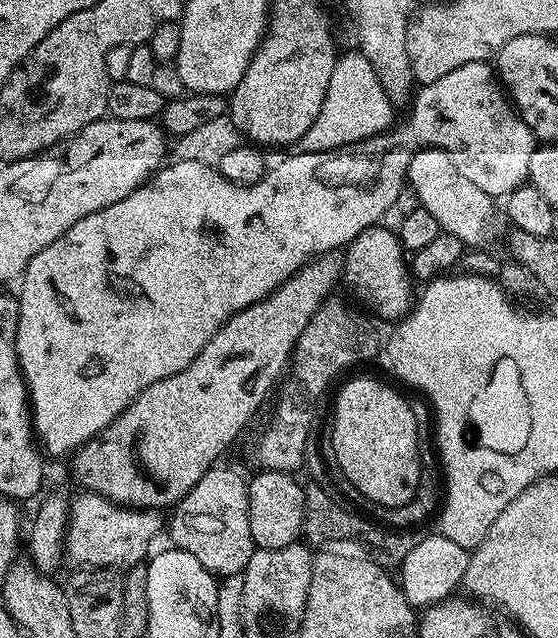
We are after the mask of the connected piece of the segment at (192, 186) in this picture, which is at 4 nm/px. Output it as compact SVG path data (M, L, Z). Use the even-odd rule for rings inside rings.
M464 63L464 67L456 67L456 71L448 71L448 75L444 75L444 79L436 79L432 83L422 85L421 88L413 94L412 100L409 102L408 110L410 114L407 115L406 121L399 120L397 124L386 130L385 133L377 133L375 137L369 137L363 141L357 141L351 145L343 145L340 149L329 149L323 153L300 153L297 151L291 152L291 157L286 157L278 166L267 168L266 173L259 181L251 185L237 185L228 179L224 179L224 175L213 165L205 165L204 163L196 163L195 161L179 161L175 160L174 165L167 164L165 167L158 170L149 181L145 181L140 187L136 187L136 191L132 191L128 195L124 195L124 199L120 199L120 203L112 203L112 207L104 207L100 211L96 211L92 215L84 215L84 219L80 219L80 223L76 223L76 227L68 227L68 231L64 235L60 235L60 239L56 239L56 243L48 243L48 247L44 247L44 251L40 251L40 255L36 255L32 259L32 263L28 263L26 272L20 278L20 286L22 290L17 290L16 296L18 299L18 326L16 327L16 355L18 356L18 365L22 368L22 377L26 381L26 392L30 394L30 412L34 419L34 431L40 442L41 448L47 454L50 453L54 457L62 457L73 454L74 450L78 449L84 443L88 443L93 437L103 433L105 429L110 426L128 406L138 398L141 393L148 387L152 387L152 383L160 383L160 379L168 379L168 375L176 375L176 371L184 371L184 367L188 367L188 363L192 363L192 359L196 359L196 355L200 355L200 351L204 351L204 343L208 343L208 339L212 339L212 335L216 335L216 331L220 331L220 327L233 315L244 311L249 305L255 305L260 299L264 299L272 291L276 291L282 286L284 282L292 274L304 268L309 261L313 261L315 257L319 257L321 253L333 253L341 250L343 247L349 245L352 239L356 239L356 235L360 235L360 231L370 229L372 226L379 224L383 219L382 216L389 211L390 208L395 208L398 205L398 197L407 188L408 182L406 179L406 172L412 163L415 153L419 149L447 149L449 153L453 153L458 158L464 175L468 175L468 179L472 179L472 183L476 183L476 187L480 187L480 191L484 191L495 199L505 198L507 193L511 193L513 189L519 189L520 186L527 184L530 168L532 167L532 155L536 148L536 138L534 132L526 126L522 118L518 115L518 110L514 108L509 96L504 92L503 86L500 84L499 78L493 72L482 73L483 66L479 63Z

